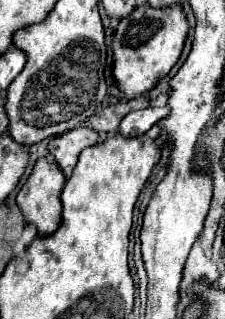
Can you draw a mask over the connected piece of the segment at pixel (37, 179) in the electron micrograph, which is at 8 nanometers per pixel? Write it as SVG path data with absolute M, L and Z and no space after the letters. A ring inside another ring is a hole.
M38 158L32 174L16 196L18 208L28 224L38 228L38 234L52 234L58 230L62 220L60 192L64 188L64 174L46 158Z

